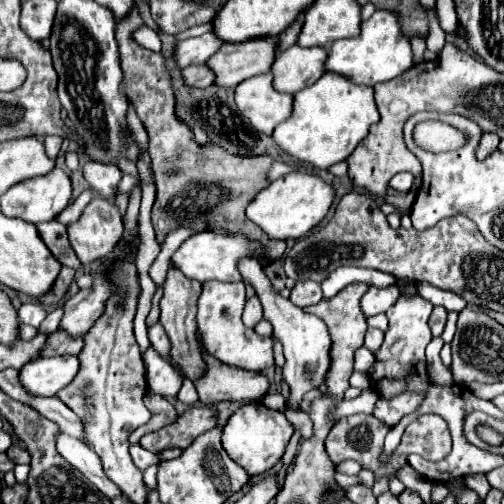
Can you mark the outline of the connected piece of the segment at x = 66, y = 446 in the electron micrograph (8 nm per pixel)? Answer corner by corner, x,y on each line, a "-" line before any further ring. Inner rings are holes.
64,432
56,434
56,450
60,456
70,462
74,468
78,468
102,494
108,498
114,498
120,494
120,488
104,474
100,456
82,440
76,440

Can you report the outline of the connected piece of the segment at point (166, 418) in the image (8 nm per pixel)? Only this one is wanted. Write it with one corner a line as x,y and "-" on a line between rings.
148,392
146,398
144,398
144,404
146,404
146,408
152,412
152,418
150,418
150,422
146,422
144,426
136,428
136,430
130,434
132,444
140,442
140,438
142,438
144,434
154,432
154,430
158,430
158,428
162,428
162,426
168,426
168,424
172,424
172,422
178,418
174,406
172,406
166,398
162,398
162,396
158,396
158,394

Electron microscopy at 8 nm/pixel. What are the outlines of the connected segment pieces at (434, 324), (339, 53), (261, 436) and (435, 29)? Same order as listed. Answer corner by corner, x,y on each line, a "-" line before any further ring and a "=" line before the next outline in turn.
436,306
432,310
430,320
428,320
428,326
432,330
432,336
440,336
442,330
444,330
444,324
446,324
446,310
442,306
=
376,10
368,20
362,22
360,36
336,40
332,44
332,56
328,56
326,68
330,72
340,72
344,76
350,76
354,84
374,86
378,82
388,82
400,76
408,68
412,68
412,64
414,64
414,56
410,50
410,40
408,36
402,34
396,12
=
252,402
252,404
240,406
230,416
230,420
222,432
222,444
224,444
226,452
232,454
232,460
242,464
248,470
248,474
254,476
254,474
268,472
270,468
274,468
280,462
292,432
294,432
294,428
282,410
270,410
258,402
=
427,10
429,18
429,37
426,39
427,49
438,54
445,44
445,32
442,30
436,20
436,14
434,10

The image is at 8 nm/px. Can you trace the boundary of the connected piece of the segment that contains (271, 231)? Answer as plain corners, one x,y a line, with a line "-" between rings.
290,172
274,180
268,188
264,188
254,198
254,204
246,208
246,216
254,224
258,224
270,238
280,238
280,240
302,238
326,218
334,198
336,198
336,190
322,178
314,174

